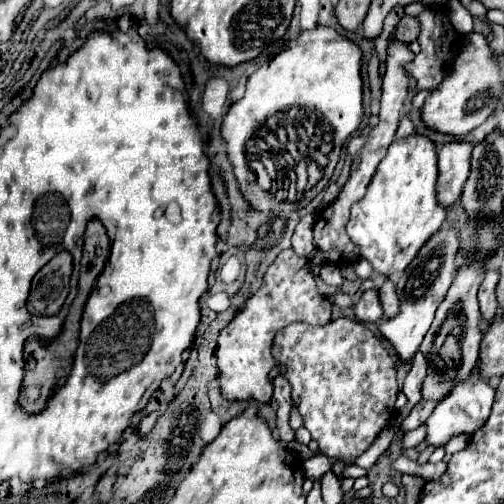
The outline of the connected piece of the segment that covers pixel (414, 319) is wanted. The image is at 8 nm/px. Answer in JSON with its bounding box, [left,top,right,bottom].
[379,226,459,360]

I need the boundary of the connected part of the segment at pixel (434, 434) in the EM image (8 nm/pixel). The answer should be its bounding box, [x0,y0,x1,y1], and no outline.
[427,368,495,446]

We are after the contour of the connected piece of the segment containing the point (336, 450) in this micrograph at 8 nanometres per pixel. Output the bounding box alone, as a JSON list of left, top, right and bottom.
[273,318,399,466]

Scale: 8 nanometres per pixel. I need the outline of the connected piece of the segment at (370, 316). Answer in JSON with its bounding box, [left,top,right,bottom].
[355,288,383,322]

